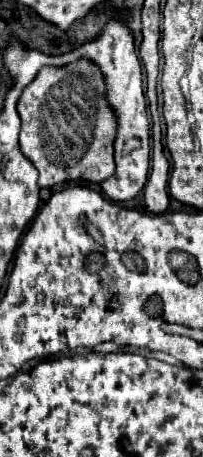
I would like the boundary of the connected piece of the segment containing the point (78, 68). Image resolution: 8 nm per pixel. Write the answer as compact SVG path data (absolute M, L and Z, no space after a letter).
M79 59L65 67L43 67L35 81L23 91L17 111L21 115L19 143L23 155L39 171L39 187L53 187L57 183L101 183L115 171L113 139L117 133L115 113L105 99L105 83L101 71L87 59Z

